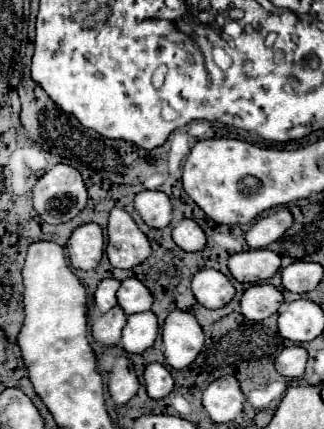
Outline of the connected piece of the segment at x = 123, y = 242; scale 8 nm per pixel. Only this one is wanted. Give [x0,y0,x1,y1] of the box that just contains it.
[106,207,150,269]

